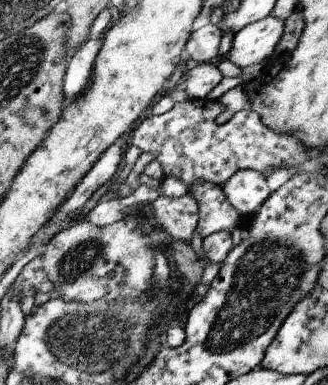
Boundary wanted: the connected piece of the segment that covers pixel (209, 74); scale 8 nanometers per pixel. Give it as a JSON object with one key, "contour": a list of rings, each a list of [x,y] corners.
{"contour":[[[217,61],[213,63],[190,64],[182,78],[187,98],[204,100],[206,96],[222,81]]]}

